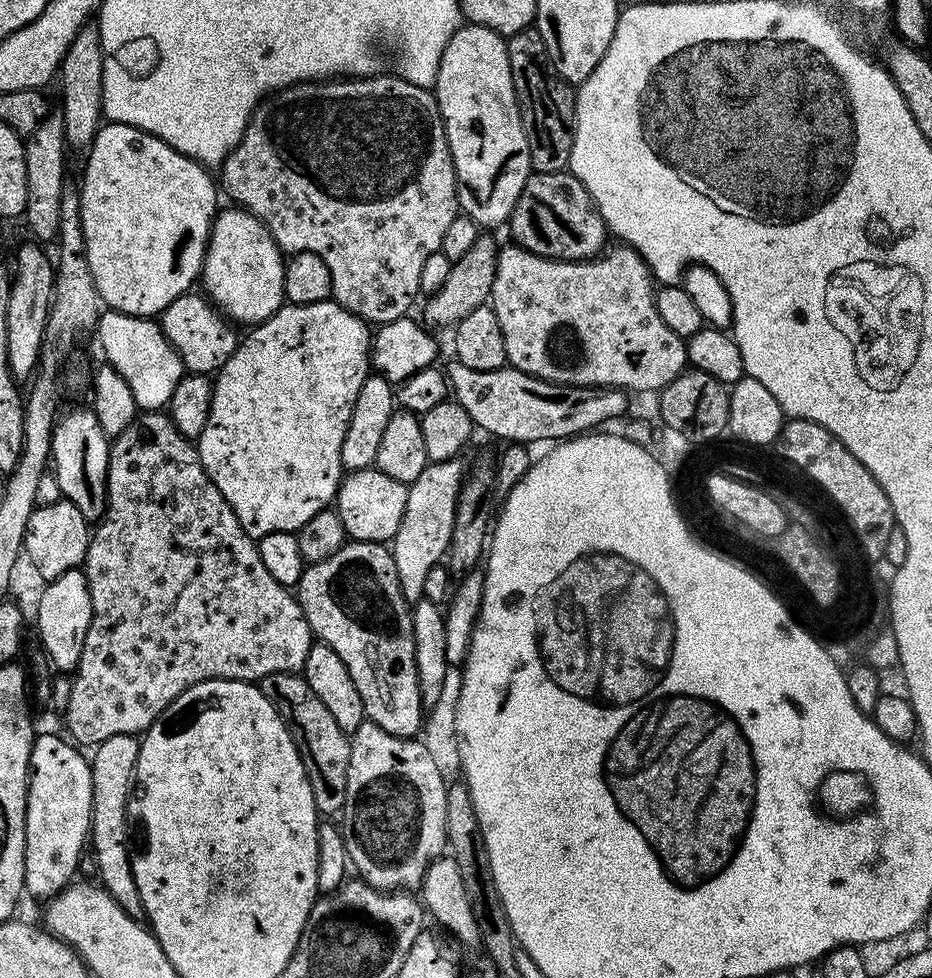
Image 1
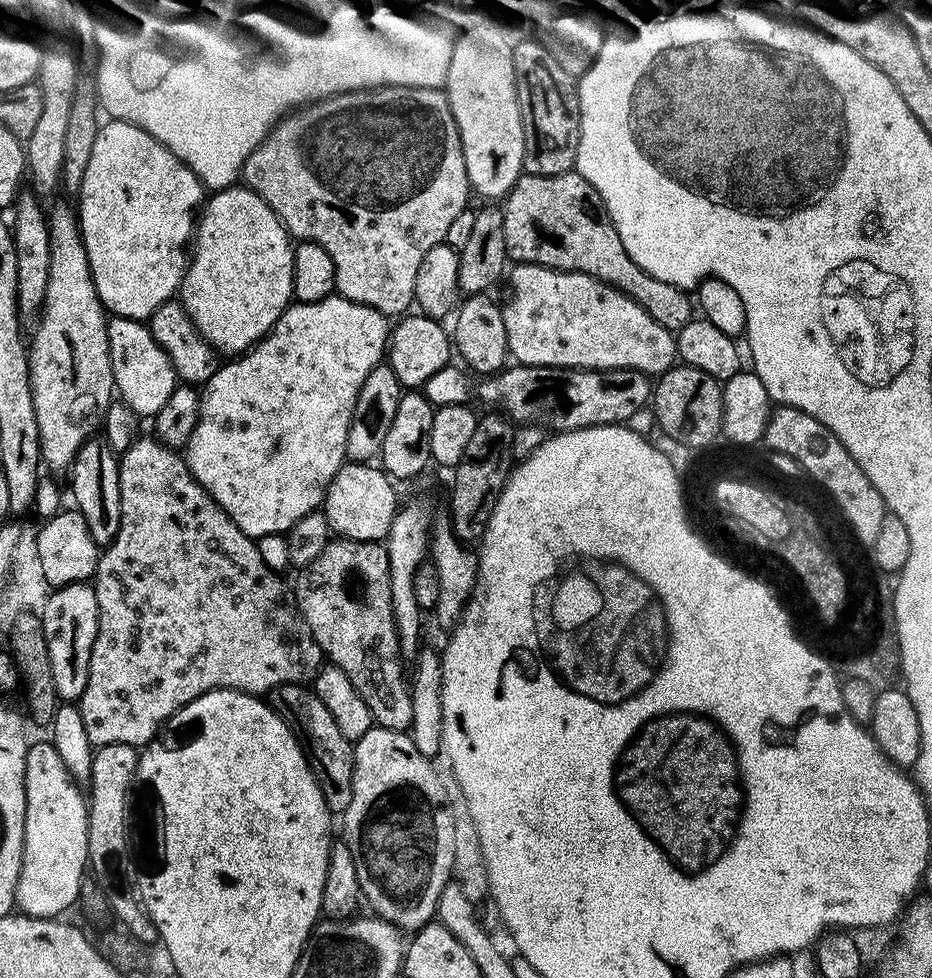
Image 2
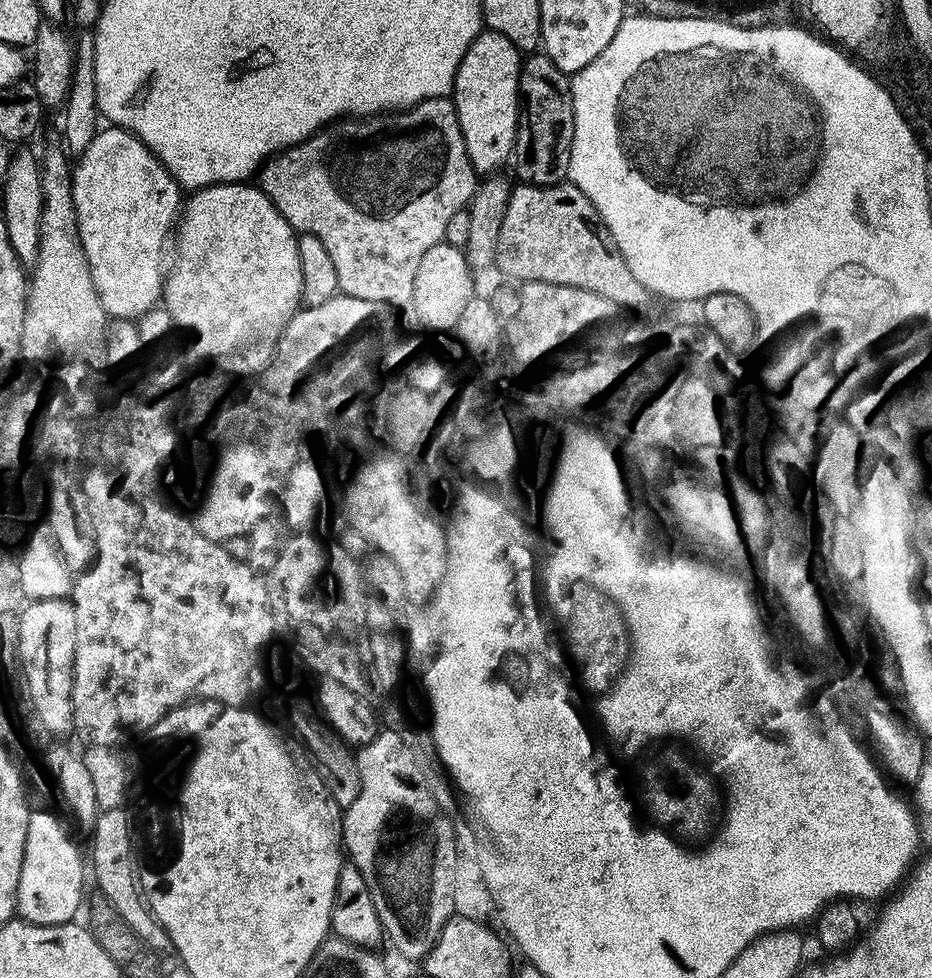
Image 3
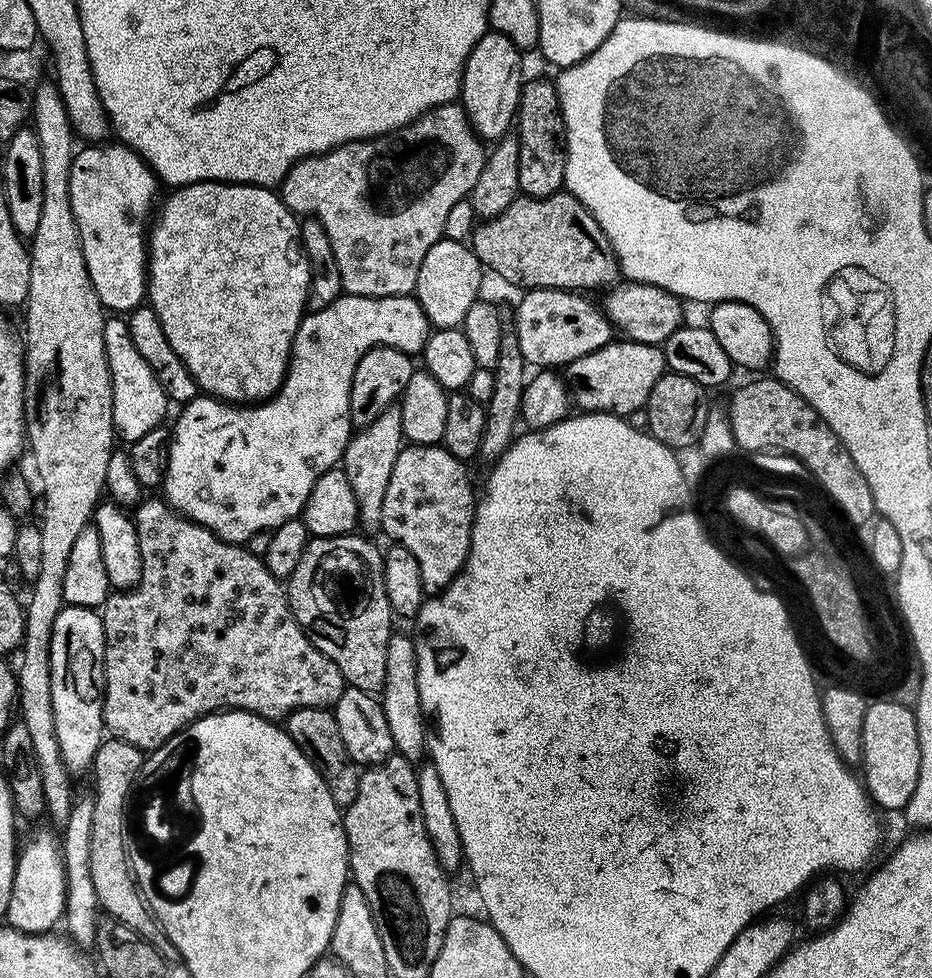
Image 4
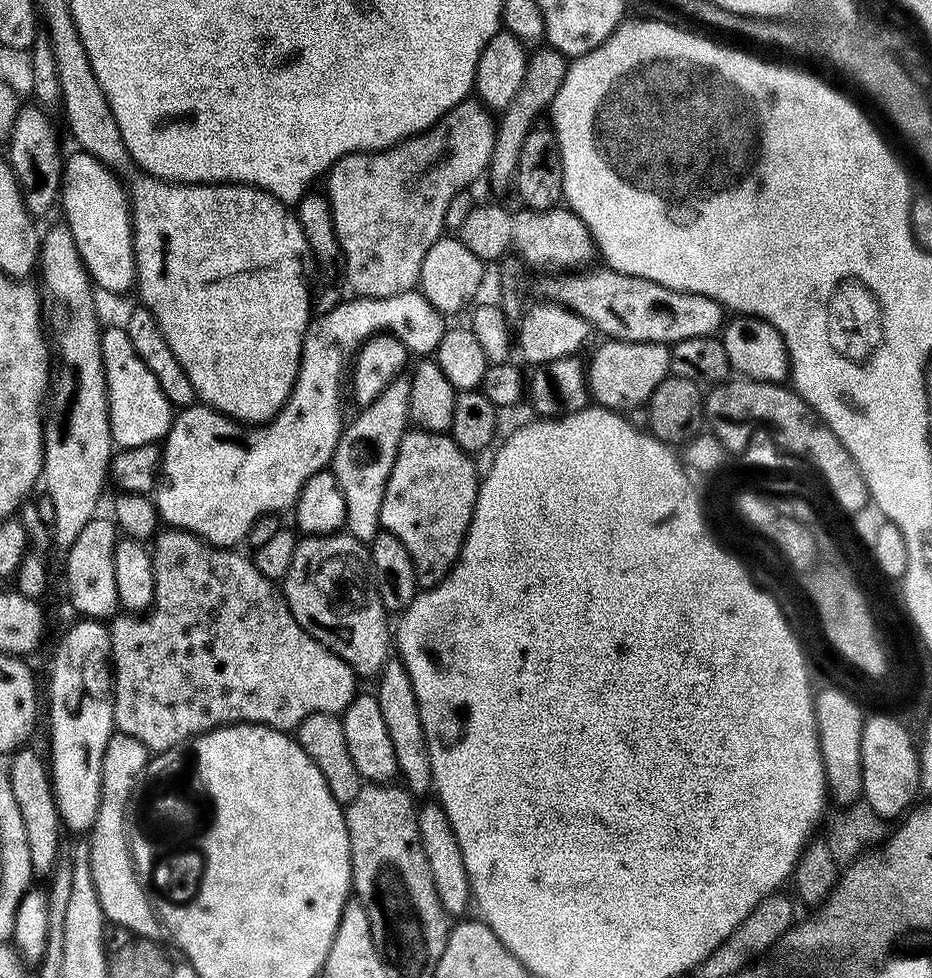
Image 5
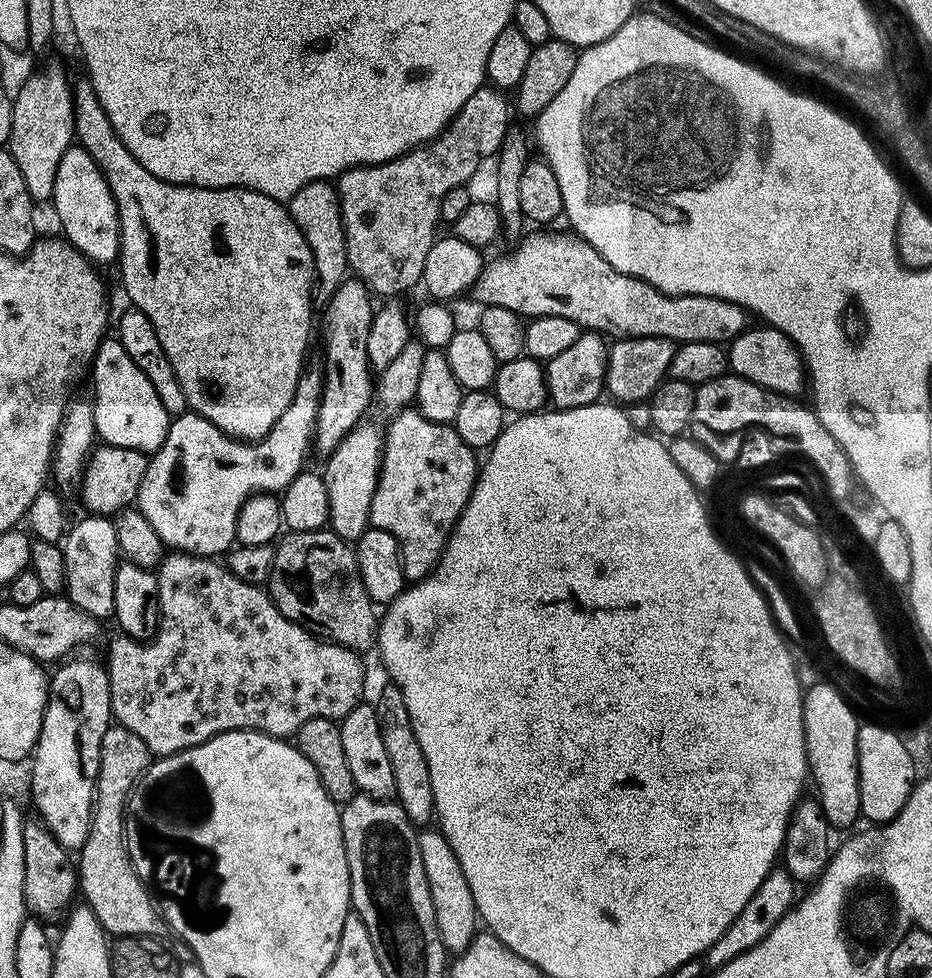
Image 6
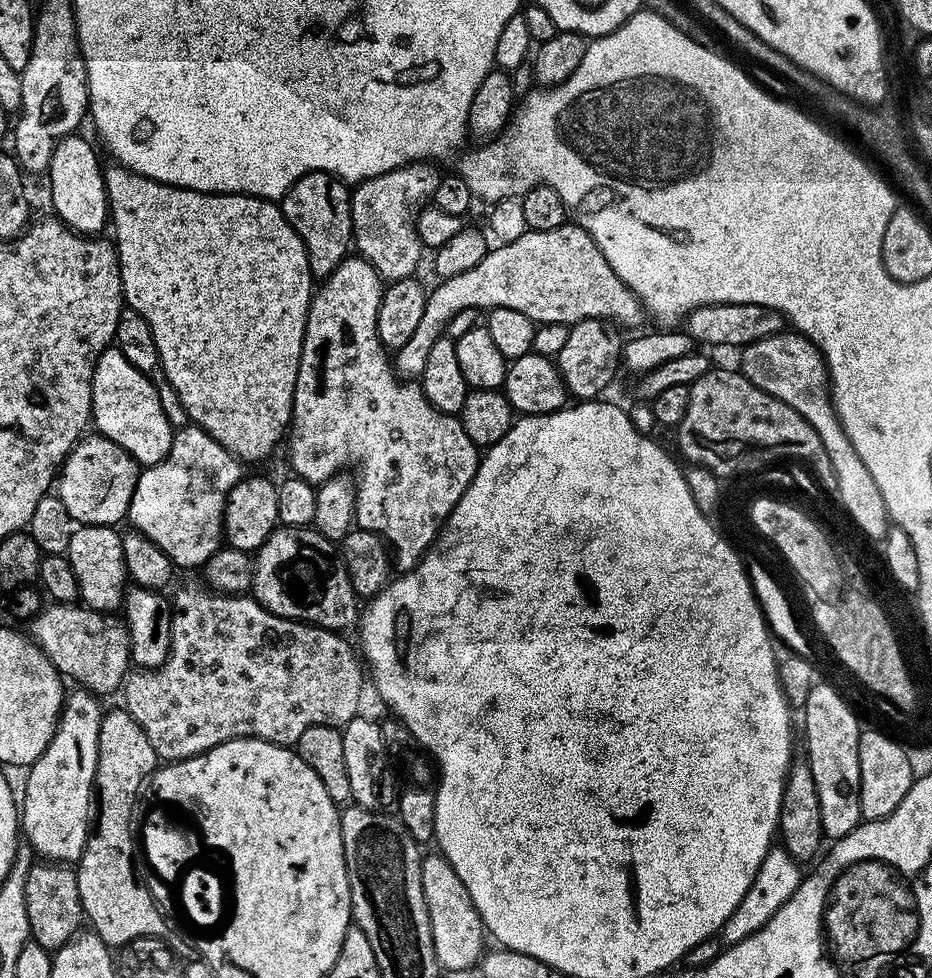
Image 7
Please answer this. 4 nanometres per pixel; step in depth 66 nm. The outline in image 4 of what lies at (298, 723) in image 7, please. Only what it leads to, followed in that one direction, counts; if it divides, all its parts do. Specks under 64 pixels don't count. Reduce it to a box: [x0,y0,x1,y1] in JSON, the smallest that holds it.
[102,499,345,754]

